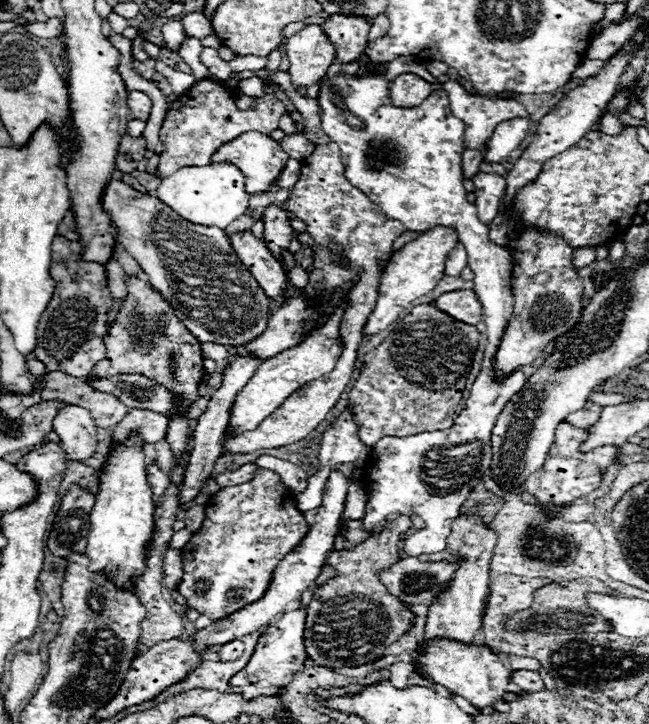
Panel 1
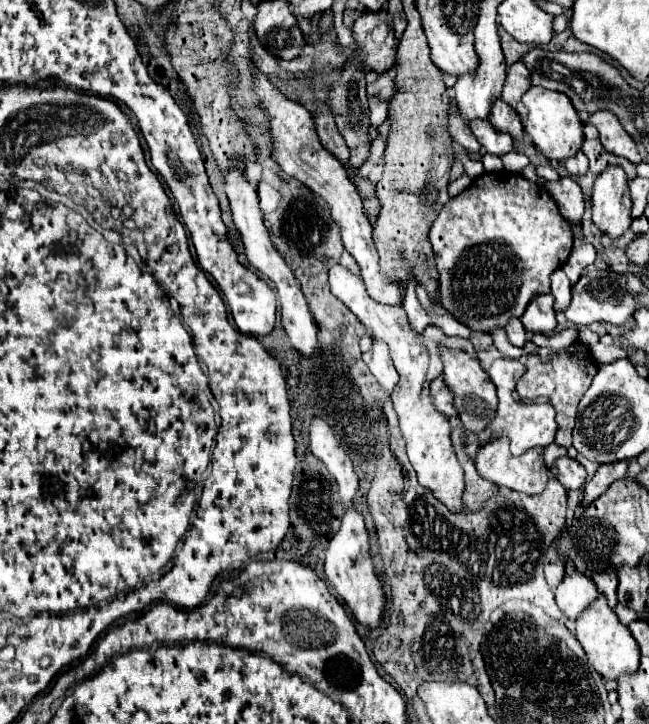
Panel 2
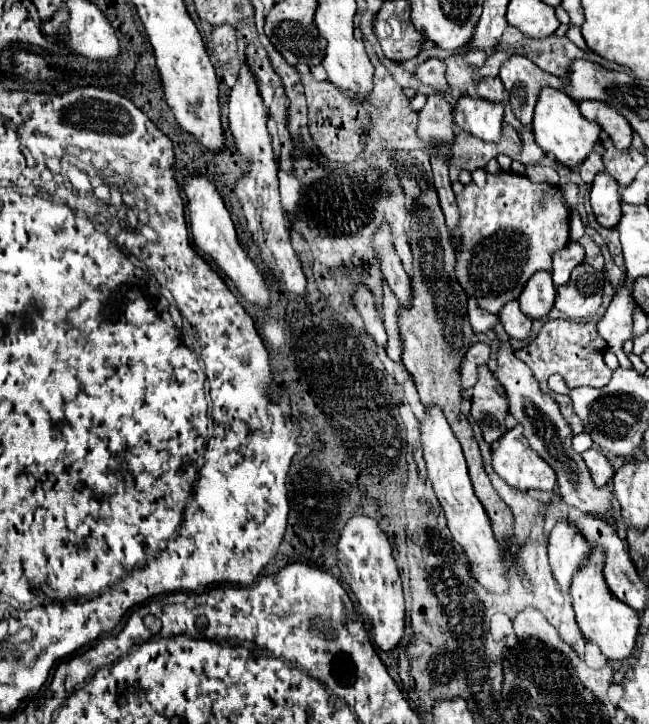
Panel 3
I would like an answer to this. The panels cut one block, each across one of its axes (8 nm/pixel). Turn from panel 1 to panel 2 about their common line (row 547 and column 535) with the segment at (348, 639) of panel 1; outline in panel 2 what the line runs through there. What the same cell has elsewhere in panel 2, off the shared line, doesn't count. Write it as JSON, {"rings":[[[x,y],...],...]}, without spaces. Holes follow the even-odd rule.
{"rings":[[[572,344],[564,350],[558,352],[558,358],[552,362],[540,362],[538,354],[530,354],[526,362],[526,374],[518,380],[516,392],[524,400],[534,400],[538,396],[546,396],[550,404],[556,408],[556,418],[558,418],[558,434],[556,434],[556,444],[570,448],[572,446],[572,428],[576,420],[576,408],[582,398],[582,394],[588,390],[598,366],[590,350],[582,344]]]}

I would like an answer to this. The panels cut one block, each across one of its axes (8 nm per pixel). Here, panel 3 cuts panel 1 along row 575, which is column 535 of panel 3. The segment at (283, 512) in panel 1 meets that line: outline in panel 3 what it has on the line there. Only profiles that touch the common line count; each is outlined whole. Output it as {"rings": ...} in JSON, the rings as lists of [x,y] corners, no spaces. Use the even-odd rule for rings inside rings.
{"rings":[[[514,172],[488,174],[484,188],[478,188],[474,182],[470,182],[456,196],[456,202],[460,210],[460,220],[456,224],[456,230],[460,232],[460,236],[456,246],[454,272],[468,298],[474,298],[478,306],[490,314],[498,314],[504,304],[518,300],[518,296],[524,290],[524,284],[534,272],[538,270],[550,272],[552,254],[562,250],[566,242],[570,242],[570,226],[568,226],[570,210],[564,204],[558,186],[534,184],[526,176]]]}

